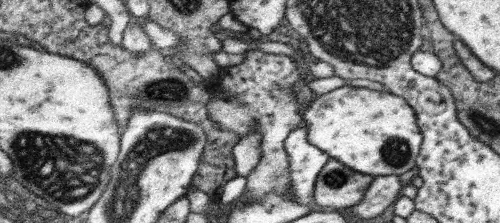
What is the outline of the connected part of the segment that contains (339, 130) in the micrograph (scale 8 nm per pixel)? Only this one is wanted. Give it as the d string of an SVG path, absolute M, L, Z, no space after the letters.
M344 85L320 94L303 113L307 136L312 145L323 149L330 159L347 164L363 175L399 177L416 164L422 134L416 125L416 113L399 96L387 90Z

